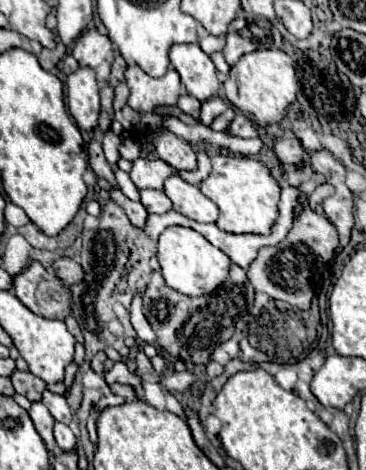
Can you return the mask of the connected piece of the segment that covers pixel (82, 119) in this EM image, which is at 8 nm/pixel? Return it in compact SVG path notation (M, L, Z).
M79 67L67 77L67 107L83 131L93 131L99 119L99 85L91 67Z

